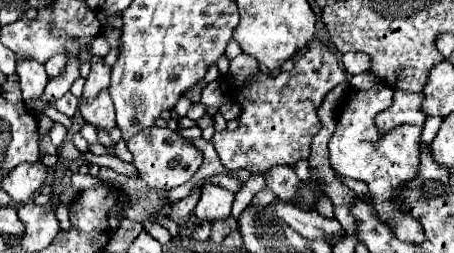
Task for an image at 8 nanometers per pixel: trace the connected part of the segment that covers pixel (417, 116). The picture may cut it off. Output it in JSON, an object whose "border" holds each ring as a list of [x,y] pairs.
{"border":[[[396,89],[392,107],[384,113],[378,113],[376,125],[380,133],[386,133],[410,121],[416,121],[418,127],[422,127],[426,121],[426,115],[422,113],[422,93],[402,93],[402,89]]]}

